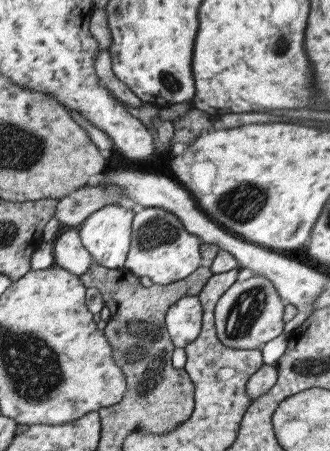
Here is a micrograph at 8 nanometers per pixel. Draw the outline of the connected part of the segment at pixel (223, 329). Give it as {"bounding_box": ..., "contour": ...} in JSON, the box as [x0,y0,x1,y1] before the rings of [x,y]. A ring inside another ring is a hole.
{"bounding_box":[215,275,286,350],"contour":[[[254,275],[245,281],[236,280],[215,305],[217,338],[222,345],[235,350],[256,349],[282,335],[285,323],[282,319],[286,302],[267,277]]]}

